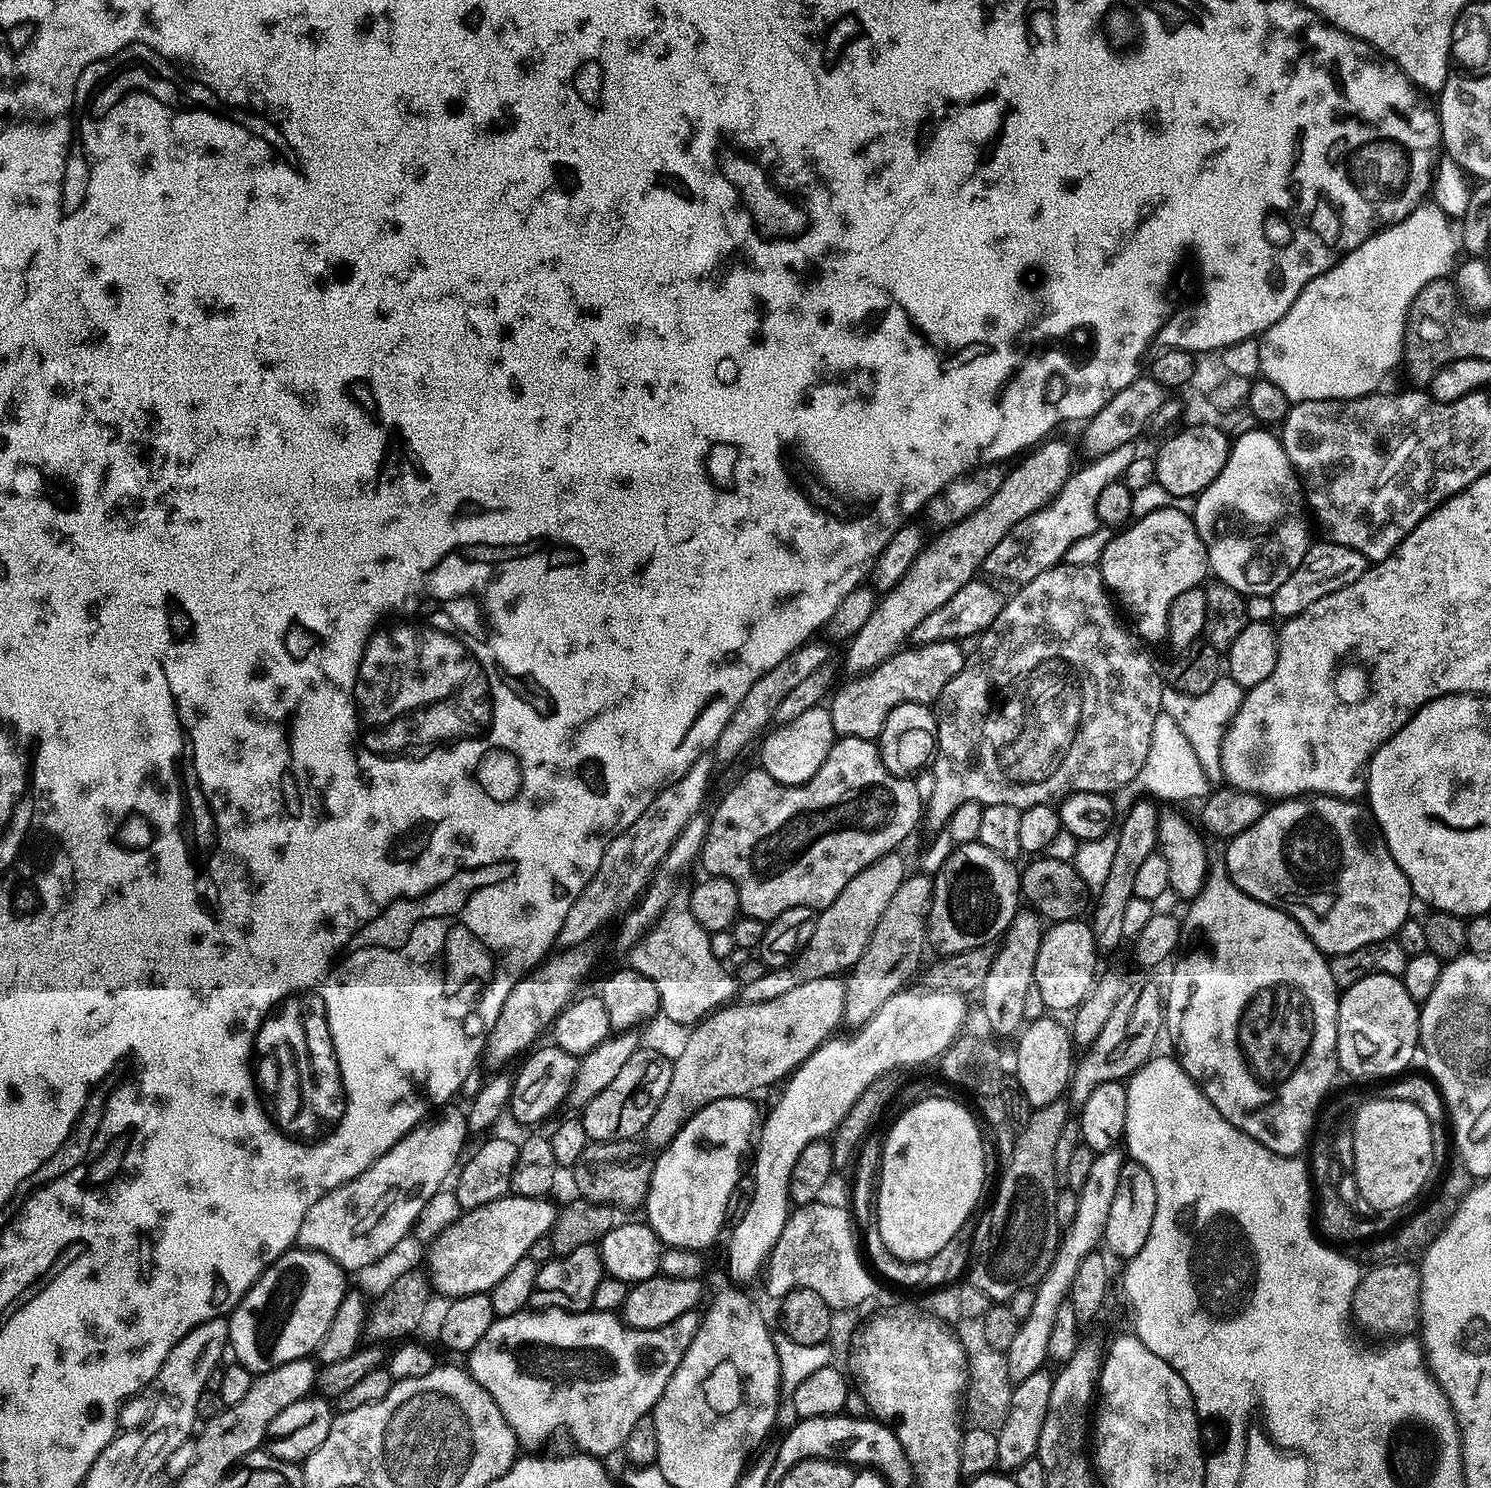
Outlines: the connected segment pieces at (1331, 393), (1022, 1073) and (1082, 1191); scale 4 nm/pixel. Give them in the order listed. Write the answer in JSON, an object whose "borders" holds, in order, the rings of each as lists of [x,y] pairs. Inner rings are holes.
{"borders":[[[[1421,202],[1406,218],[1402,218],[1397,224],[1389,224],[1388,227],[1375,232],[1366,242],[1362,242],[1354,250],[1347,252],[1337,264],[1330,266],[1330,270],[1318,274],[1318,278],[1311,280],[1302,290],[1302,294],[1298,294],[1298,298],[1294,298],[1290,310],[1286,310],[1286,314],[1282,314],[1282,318],[1278,318],[1278,322],[1274,322],[1274,326],[1270,326],[1259,337],[1259,375],[1265,380],[1274,382],[1274,386],[1278,386],[1278,390],[1282,390],[1282,394],[1286,394],[1286,398],[1292,404],[1307,400],[1357,400],[1359,396],[1373,395],[1379,389],[1376,387],[1383,382],[1384,375],[1396,363],[1401,363],[1404,360],[1404,333],[1408,330],[1408,311],[1414,298],[1430,282],[1445,279],[1457,267],[1458,236],[1457,233],[1456,236],[1452,233],[1452,224],[1453,221],[1450,217],[1436,203]]],[[[1045,1014],[1040,1020],[1031,1021],[1015,1041],[1017,1044],[1014,1077],[1032,1108],[1041,1108],[1061,1099],[1069,1087],[1074,1071],[1074,1056],[1072,1060],[1074,1045],[1071,1031],[1065,1025],[1063,1028],[1056,1020],[1059,1019]]],[[[1119,1147],[1112,1148],[1109,1152],[1096,1153],[1094,1162],[1090,1165],[1090,1175],[1076,1192],[1078,1210],[1074,1210],[1074,1222],[1070,1222],[1063,1229],[1054,1258],[1040,1283],[1035,1285],[1034,1307],[1020,1322],[1018,1334],[1014,1334],[1014,1342],[1010,1342],[1008,1347],[1006,1355],[1013,1381],[1030,1378],[1030,1374],[1045,1367],[1044,1360],[1049,1359],[1050,1330],[1054,1326],[1054,1318],[1058,1315],[1058,1306],[1066,1303],[1068,1291],[1074,1282],[1074,1274],[1078,1274],[1078,1265],[1082,1263],[1082,1258],[1101,1247],[1106,1218],[1110,1218],[1110,1206],[1114,1203],[1114,1194],[1118,1190],[1118,1174],[1122,1174],[1122,1166],[1125,1163],[1125,1153]]]]}

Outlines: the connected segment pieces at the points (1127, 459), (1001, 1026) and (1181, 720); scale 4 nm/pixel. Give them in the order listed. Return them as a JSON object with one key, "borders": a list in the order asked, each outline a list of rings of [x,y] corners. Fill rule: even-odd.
{"borders":[[[[1135,443],[1118,446],[1108,454],[1089,459],[1085,468],[1077,467],[1055,500],[1051,500],[1042,510],[1022,518],[1022,522],[1013,526],[1006,538],[1002,538],[1002,542],[998,542],[994,550],[990,550],[990,554],[984,559],[983,575],[993,576],[988,577],[993,581],[1013,580],[1013,585],[1019,586],[1029,584],[1047,568],[1061,563],[1072,543],[1101,527],[1096,513],[1098,494],[1102,494],[1102,489],[1110,486],[1112,480],[1123,477],[1126,466],[1130,466],[1130,462],[1134,462],[1138,454],[1136,447]]],[[[1031,910],[1017,911],[1016,917],[1004,931],[1002,943],[996,949],[994,966],[990,966],[990,974],[986,974],[986,982],[978,993],[980,1004],[984,1007],[984,1020],[988,1023],[987,1031],[993,1037],[1015,1037],[1025,1023],[1026,993],[1034,986],[1034,962],[1038,958],[1041,935],[1041,917]]],[[[1222,674],[1216,679],[1214,686],[1210,686],[1210,690],[1206,690],[1206,694],[1197,696],[1182,694],[1170,686],[1165,687],[1162,694],[1163,712],[1170,714],[1170,718],[1174,718],[1174,722],[1178,722],[1182,734],[1186,734],[1186,739],[1193,747],[1194,754],[1197,755],[1198,762],[1202,765],[1202,770],[1206,770],[1209,785],[1220,786],[1225,783],[1222,770],[1224,735],[1234,714],[1238,714],[1238,710],[1242,706],[1244,693],[1245,689],[1240,688],[1238,682],[1234,682],[1231,676]]]]}

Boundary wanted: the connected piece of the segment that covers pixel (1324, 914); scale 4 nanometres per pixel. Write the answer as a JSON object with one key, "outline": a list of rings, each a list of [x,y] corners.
{"outline":[[[1305,794],[1281,799],[1279,802],[1273,803],[1276,804],[1273,808],[1272,805],[1265,807],[1262,818],[1258,818],[1258,822],[1254,822],[1254,826],[1242,830],[1242,834],[1231,837],[1227,841],[1228,848],[1226,847],[1224,852],[1228,877],[1243,892],[1250,894],[1250,898],[1274,906],[1278,910],[1285,912],[1290,918],[1294,918],[1294,922],[1298,922],[1298,926],[1302,931],[1312,939],[1314,946],[1329,957],[1346,954],[1350,950],[1358,950],[1358,946],[1366,946],[1370,942],[1395,937],[1402,925],[1410,918],[1411,912],[1408,911],[1411,910],[1412,904],[1414,905],[1410,882],[1406,878],[1406,874],[1402,874],[1398,862],[1394,862],[1394,858],[1384,841],[1384,835],[1380,833],[1380,828],[1376,824],[1376,819],[1372,817],[1371,811],[1363,803],[1360,803],[1361,805],[1355,804],[1352,800],[1355,799],[1345,798],[1340,794]]]}

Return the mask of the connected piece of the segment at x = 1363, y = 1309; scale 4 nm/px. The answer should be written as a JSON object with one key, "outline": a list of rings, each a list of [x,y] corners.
{"outline":[[[1380,1262],[1356,1282],[1352,1315],[1372,1332],[1388,1332],[1389,1337],[1412,1334],[1420,1323],[1420,1270],[1412,1262]]]}

